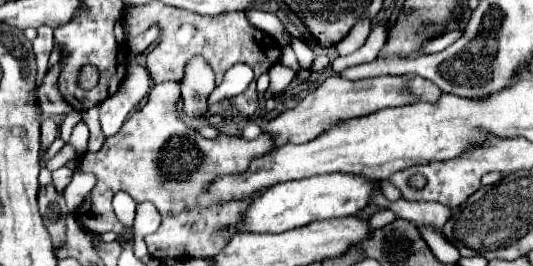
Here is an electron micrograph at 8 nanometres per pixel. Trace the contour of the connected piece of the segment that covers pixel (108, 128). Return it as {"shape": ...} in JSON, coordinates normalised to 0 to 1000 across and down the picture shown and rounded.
{"shape":[[[240,211],[240,271],[221,331],[221,346],[184,391],[188,466],[195,511],[218,504],[240,429],[266,383],[266,368],[281,338],[281,278],[278,263],[255,233],[255,211]]]}

